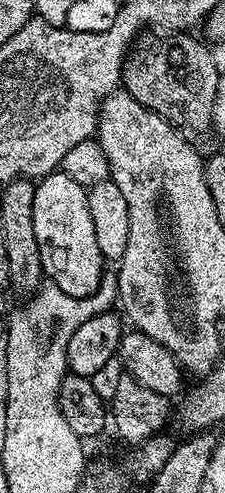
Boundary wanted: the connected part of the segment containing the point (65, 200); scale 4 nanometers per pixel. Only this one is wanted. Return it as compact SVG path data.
M62 170L42 177L33 194L33 230L37 234L37 250L41 250L43 275L48 281L73 298L92 296L105 274L105 261L97 246L93 217L89 215L87 189Z

